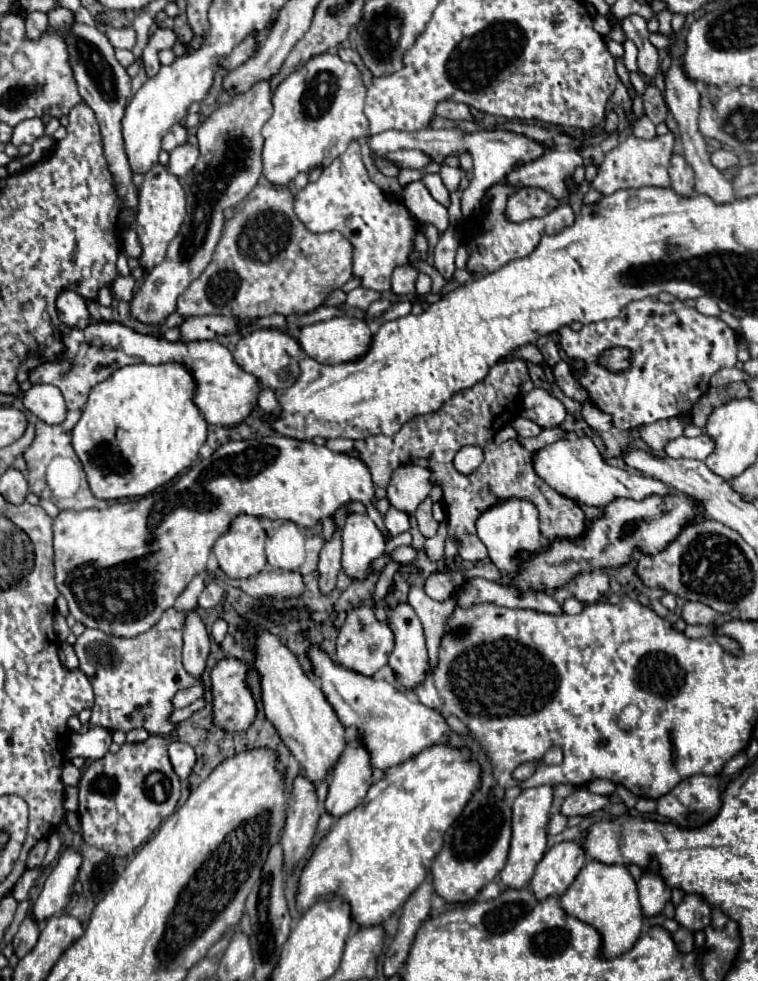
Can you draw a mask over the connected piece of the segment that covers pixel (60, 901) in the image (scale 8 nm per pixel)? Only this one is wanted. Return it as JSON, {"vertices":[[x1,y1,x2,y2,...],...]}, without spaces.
{"vertices":[[65,845,63,853,59,855,57,865,49,871,43,883,43,889,37,901,33,903,35,921,45,921,47,917,61,911,69,903,79,867,81,867,81,853,75,851,71,845]]}

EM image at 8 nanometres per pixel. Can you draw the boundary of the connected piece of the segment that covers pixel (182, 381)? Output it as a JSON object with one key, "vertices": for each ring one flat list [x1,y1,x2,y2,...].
{"vertices":[[177,361,149,365,137,363,117,369,107,381,95,385,83,409,79,423,73,427,73,447,87,473,89,487,99,499,143,497,165,485,199,455,199,447,207,439,207,421,193,403,195,379,191,371]]}

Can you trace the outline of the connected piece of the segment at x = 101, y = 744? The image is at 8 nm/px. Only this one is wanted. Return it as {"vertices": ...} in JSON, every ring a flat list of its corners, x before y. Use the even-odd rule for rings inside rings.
{"vertices":[[89,727,85,733,73,733,69,737,67,757,83,757,83,759,101,759,111,745,111,731,101,727]]}

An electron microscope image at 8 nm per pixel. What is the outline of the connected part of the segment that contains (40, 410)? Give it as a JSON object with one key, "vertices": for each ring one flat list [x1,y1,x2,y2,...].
{"vertices":[[33,385,29,391,23,393,23,405,37,419,49,425,57,425,65,421,65,415,67,415,63,395,53,385]]}

